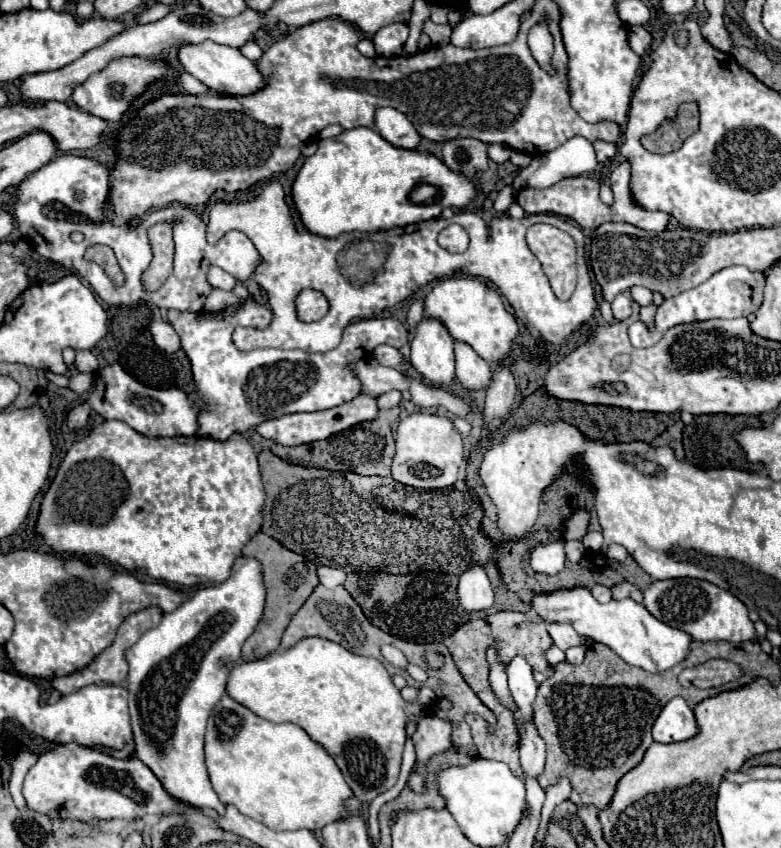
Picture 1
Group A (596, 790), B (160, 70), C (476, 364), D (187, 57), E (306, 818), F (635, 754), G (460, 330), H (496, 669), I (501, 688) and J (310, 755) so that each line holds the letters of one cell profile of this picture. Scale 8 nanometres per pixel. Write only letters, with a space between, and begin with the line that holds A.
A F
B
C
D
E J
G
H I

